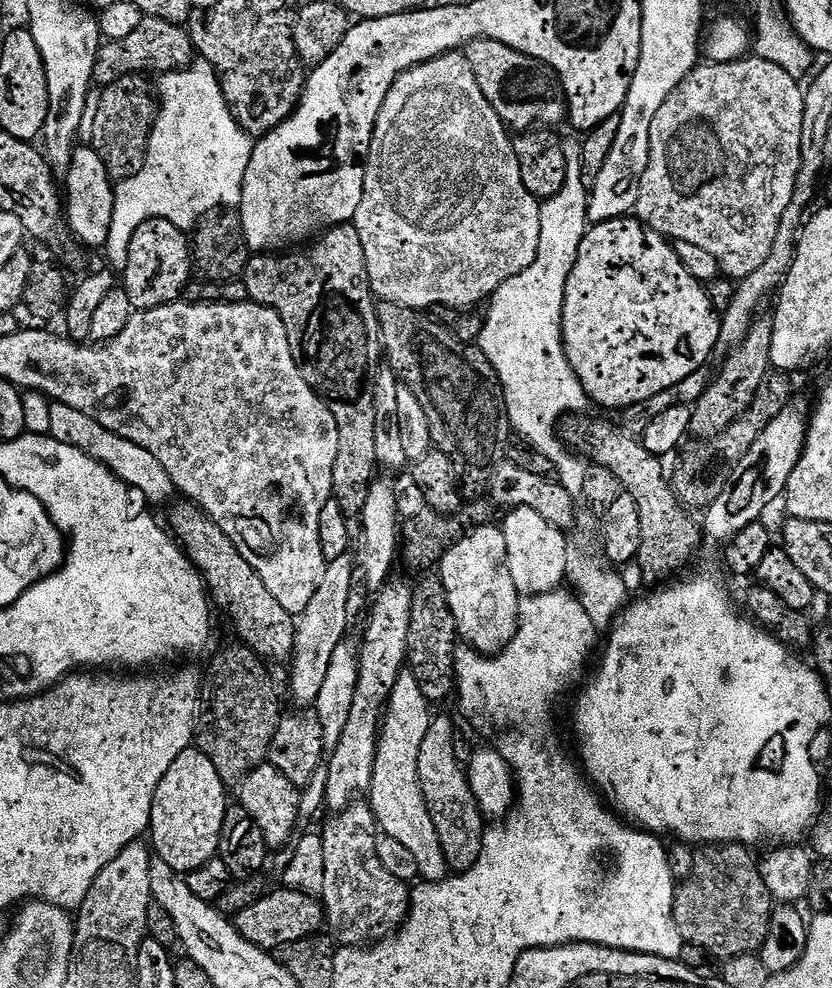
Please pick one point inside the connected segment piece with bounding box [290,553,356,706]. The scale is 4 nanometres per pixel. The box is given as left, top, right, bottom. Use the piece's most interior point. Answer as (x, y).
(322, 626)

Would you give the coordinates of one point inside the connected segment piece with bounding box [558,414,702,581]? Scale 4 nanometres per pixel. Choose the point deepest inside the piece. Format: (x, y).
(670, 535)

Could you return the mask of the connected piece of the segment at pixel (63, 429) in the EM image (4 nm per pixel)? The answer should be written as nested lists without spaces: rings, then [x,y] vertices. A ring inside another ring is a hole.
[[[53,403],[51,425],[53,428],[50,435],[53,440],[73,444],[75,448],[82,449],[88,456],[93,456],[100,463],[107,465],[125,484],[131,486],[137,493],[140,491],[150,503],[167,505],[173,499],[174,485],[170,474],[164,469],[162,462],[158,462],[158,458],[150,454],[150,450],[138,446],[133,440],[127,440],[106,430],[92,416],[82,414],[82,410],[74,410],[74,406]]]

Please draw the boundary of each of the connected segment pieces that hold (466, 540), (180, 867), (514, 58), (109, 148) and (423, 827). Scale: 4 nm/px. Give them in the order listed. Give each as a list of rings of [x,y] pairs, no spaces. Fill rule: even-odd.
[[[487,524],[466,533],[460,541],[446,550],[438,565],[438,577],[444,585],[448,606],[456,620],[456,630],[462,637],[463,643],[475,648],[481,654],[499,652],[516,632],[516,625],[520,622],[522,599],[521,592],[514,586],[514,578],[510,578],[503,527]]]
[[[196,746],[178,754],[174,766],[170,766],[162,782],[158,782],[152,807],[151,843],[159,859],[166,861],[174,871],[181,874],[193,872],[219,853],[224,818],[230,807],[224,791],[226,785],[214,762]]]
[[[474,40],[471,48],[472,69],[480,80],[482,94],[486,94],[490,106],[494,106],[505,125],[516,127],[516,130],[532,130],[539,125],[536,124],[539,120],[544,126],[556,126],[552,124],[560,124],[563,120],[565,123],[568,97],[564,95],[564,82],[555,68],[497,40]]]
[[[137,74],[122,77],[122,79],[107,85],[100,96],[100,105],[95,105],[94,116],[96,112],[96,141],[94,147],[100,152],[104,159],[106,170],[109,172],[109,178],[113,182],[119,182],[126,178],[134,178],[138,170],[146,162],[146,154],[151,142],[152,128],[155,126],[158,109],[158,92],[154,84],[147,80],[147,75]]]
[[[413,675],[402,676],[395,684],[384,718],[380,725],[380,741],[374,758],[374,778],[370,789],[372,812],[376,815],[381,833],[390,838],[398,838],[418,862],[420,876],[425,881],[447,880],[450,869],[438,830],[434,830],[434,818],[426,806],[422,786],[418,778],[418,750],[426,739],[426,730],[432,725],[430,704],[423,696]]]

